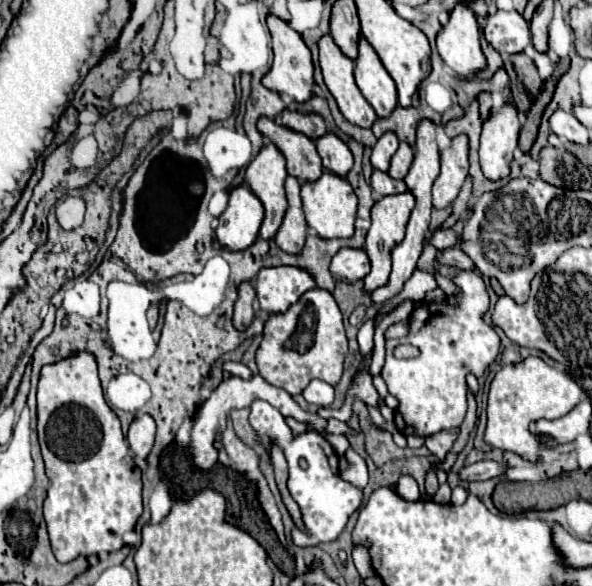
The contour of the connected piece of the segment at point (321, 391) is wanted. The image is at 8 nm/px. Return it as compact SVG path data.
M316 379L316 381L310 381L310 385L304 389L304 399L310 403L332 403L334 389L332 385Z

